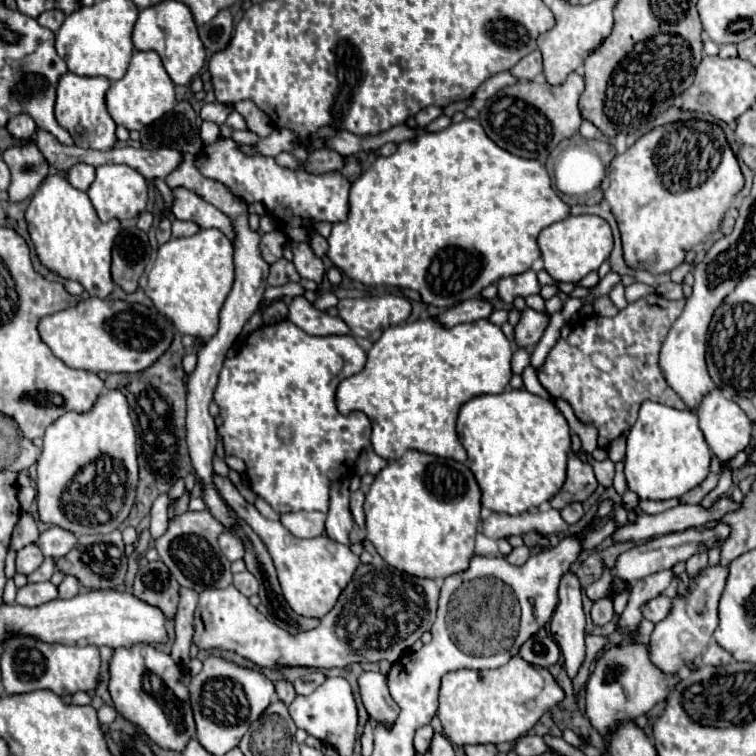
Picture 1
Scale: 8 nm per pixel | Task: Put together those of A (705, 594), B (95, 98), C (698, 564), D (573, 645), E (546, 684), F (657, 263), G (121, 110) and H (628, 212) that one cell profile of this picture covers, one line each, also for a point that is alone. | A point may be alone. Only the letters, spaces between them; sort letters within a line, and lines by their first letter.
A
B
C
D
E
F H
G

